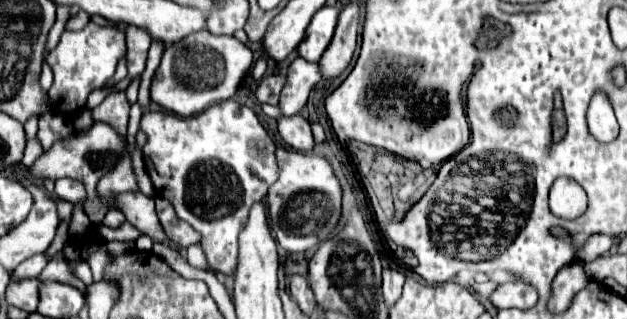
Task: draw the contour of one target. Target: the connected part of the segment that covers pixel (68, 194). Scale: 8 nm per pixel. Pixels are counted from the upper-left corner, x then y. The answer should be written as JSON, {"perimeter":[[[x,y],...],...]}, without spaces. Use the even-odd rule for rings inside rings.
{"perimeter":[[[61,178],[55,182],[55,194],[63,200],[69,200],[69,202],[83,202],[87,192],[85,192],[85,186],[81,182],[75,182],[71,178]]]}

